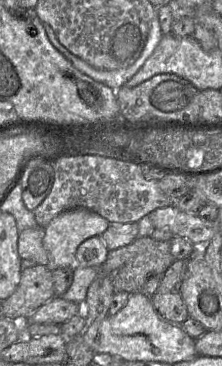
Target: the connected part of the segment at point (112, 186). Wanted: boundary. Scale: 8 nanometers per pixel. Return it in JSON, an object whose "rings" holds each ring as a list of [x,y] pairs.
{"rings":[[[101,156],[66,157],[54,165],[54,182],[49,194],[33,211],[37,226],[45,229],[57,215],[64,211],[85,208],[105,218],[110,224],[137,223],[152,211],[173,205],[169,197],[160,189],[159,181],[147,180],[143,168],[124,160]]]}

